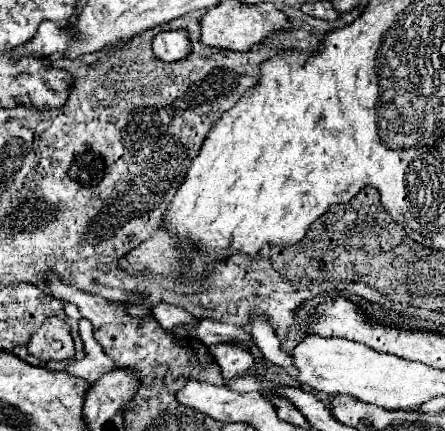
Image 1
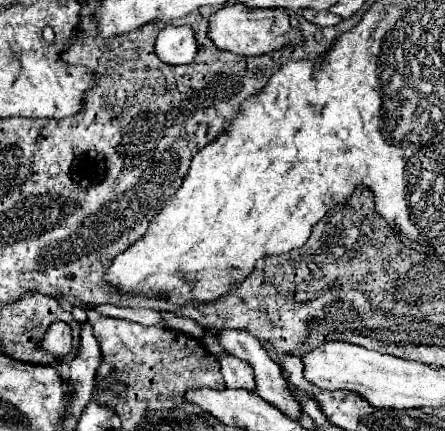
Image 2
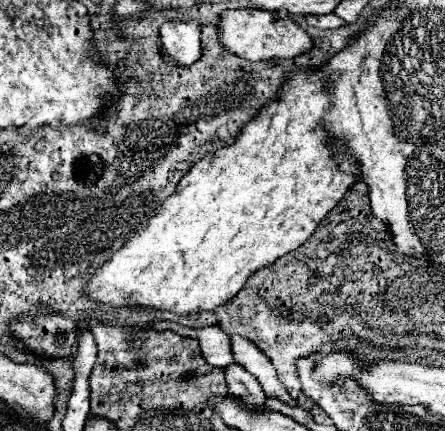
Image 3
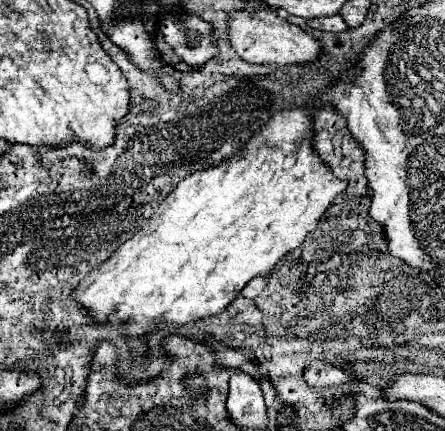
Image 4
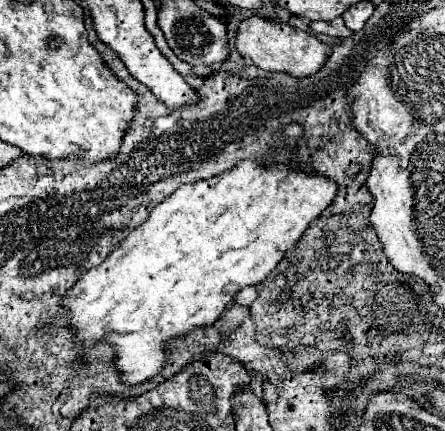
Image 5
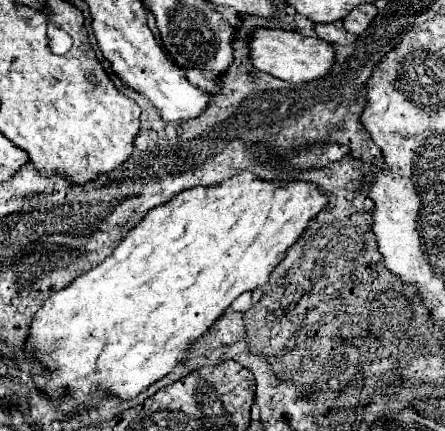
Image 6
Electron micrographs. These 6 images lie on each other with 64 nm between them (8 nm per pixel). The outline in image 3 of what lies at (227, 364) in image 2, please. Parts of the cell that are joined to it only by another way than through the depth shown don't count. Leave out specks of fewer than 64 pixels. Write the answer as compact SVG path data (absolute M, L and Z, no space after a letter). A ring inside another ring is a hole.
M228 364L224 366L228 394L240 398L248 408L262 408L264 406L264 392L258 380L242 366L242 364Z

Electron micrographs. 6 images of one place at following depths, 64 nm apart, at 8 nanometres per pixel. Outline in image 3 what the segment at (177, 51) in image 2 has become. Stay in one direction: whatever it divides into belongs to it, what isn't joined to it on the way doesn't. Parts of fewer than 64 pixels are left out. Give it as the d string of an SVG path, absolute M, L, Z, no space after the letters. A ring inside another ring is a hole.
M166 22L160 28L162 54L178 66L192 66L202 52L198 22Z

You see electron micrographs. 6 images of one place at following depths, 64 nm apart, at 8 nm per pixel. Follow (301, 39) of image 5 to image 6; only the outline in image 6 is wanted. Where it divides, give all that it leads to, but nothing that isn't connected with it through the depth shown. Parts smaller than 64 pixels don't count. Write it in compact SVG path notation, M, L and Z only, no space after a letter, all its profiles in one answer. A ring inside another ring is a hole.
M256 28L248 38L250 60L260 72L268 72L286 82L310 82L326 76L334 64L334 48L332 44L312 36L304 36L298 30L282 30L282 28Z

